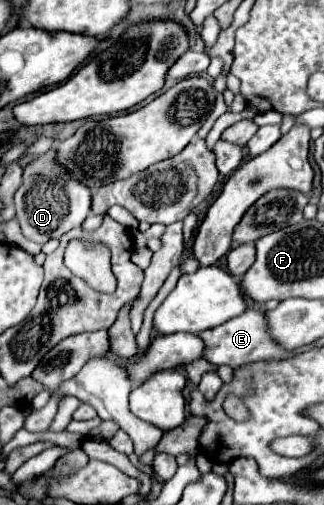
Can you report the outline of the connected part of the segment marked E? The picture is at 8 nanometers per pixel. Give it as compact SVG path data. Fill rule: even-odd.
M245 310L241 316L231 318L231 320L227 320L227 322L221 324L221 326L215 326L215 328L209 328L209 330L199 332L199 338L201 338L203 344L205 344L203 358L205 358L209 364L213 364L213 366L223 366L223 364L225 364L225 366L231 366L233 370L237 370L237 368L241 368L241 366L245 366L245 364L261 362L261 360L287 360L289 356L293 356L293 354L289 354L289 352L283 352L279 346L275 346L275 342L267 336L265 314L259 312L259 310Z

